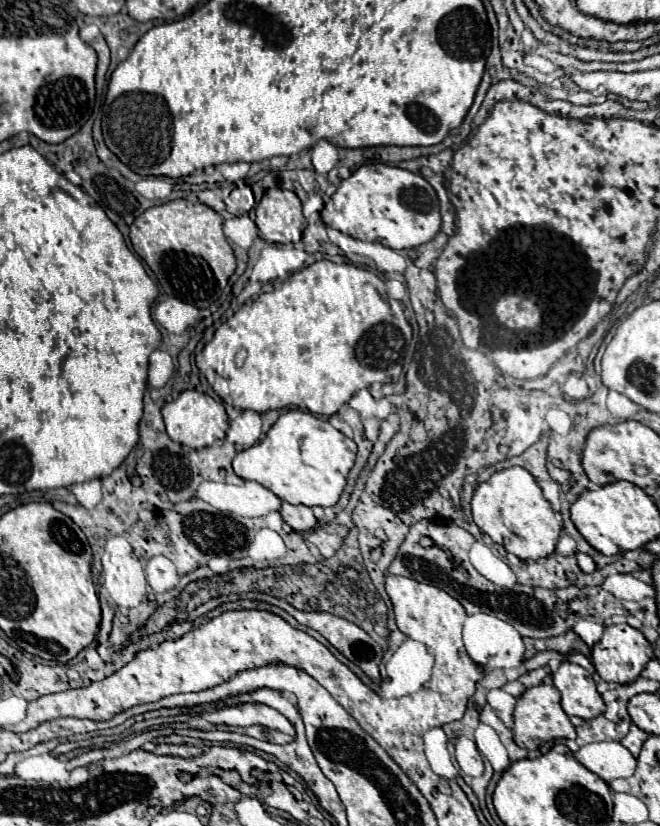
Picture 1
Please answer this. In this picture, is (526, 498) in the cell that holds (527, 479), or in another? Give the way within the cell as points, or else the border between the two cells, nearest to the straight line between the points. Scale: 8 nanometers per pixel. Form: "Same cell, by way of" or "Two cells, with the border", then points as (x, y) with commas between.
Same cell, by way of (527, 489)

